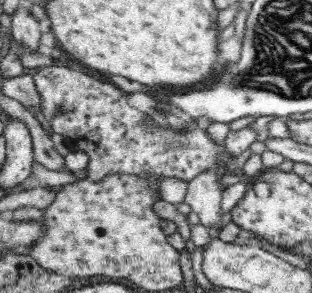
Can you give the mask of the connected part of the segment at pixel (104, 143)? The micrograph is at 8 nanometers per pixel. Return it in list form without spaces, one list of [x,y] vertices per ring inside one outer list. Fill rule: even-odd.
[[[62,66],[43,67],[33,76],[43,116],[55,134],[60,134],[71,150],[81,150],[88,156],[85,177],[93,182],[114,174],[135,175],[147,181],[147,189],[161,199],[158,182],[179,179],[189,182],[202,172],[225,172],[230,162],[224,142],[219,144],[205,129],[187,124],[175,130],[161,124],[146,111],[135,108],[112,82]],[[57,110],[68,110],[57,115]]]

